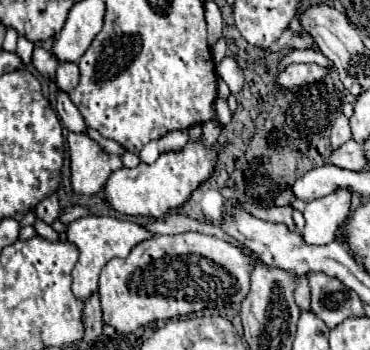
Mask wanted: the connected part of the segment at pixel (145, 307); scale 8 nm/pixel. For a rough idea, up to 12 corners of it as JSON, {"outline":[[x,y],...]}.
{"outline":[[200,232],[110,260],[102,320],[128,334],[242,302],[250,258]]}

